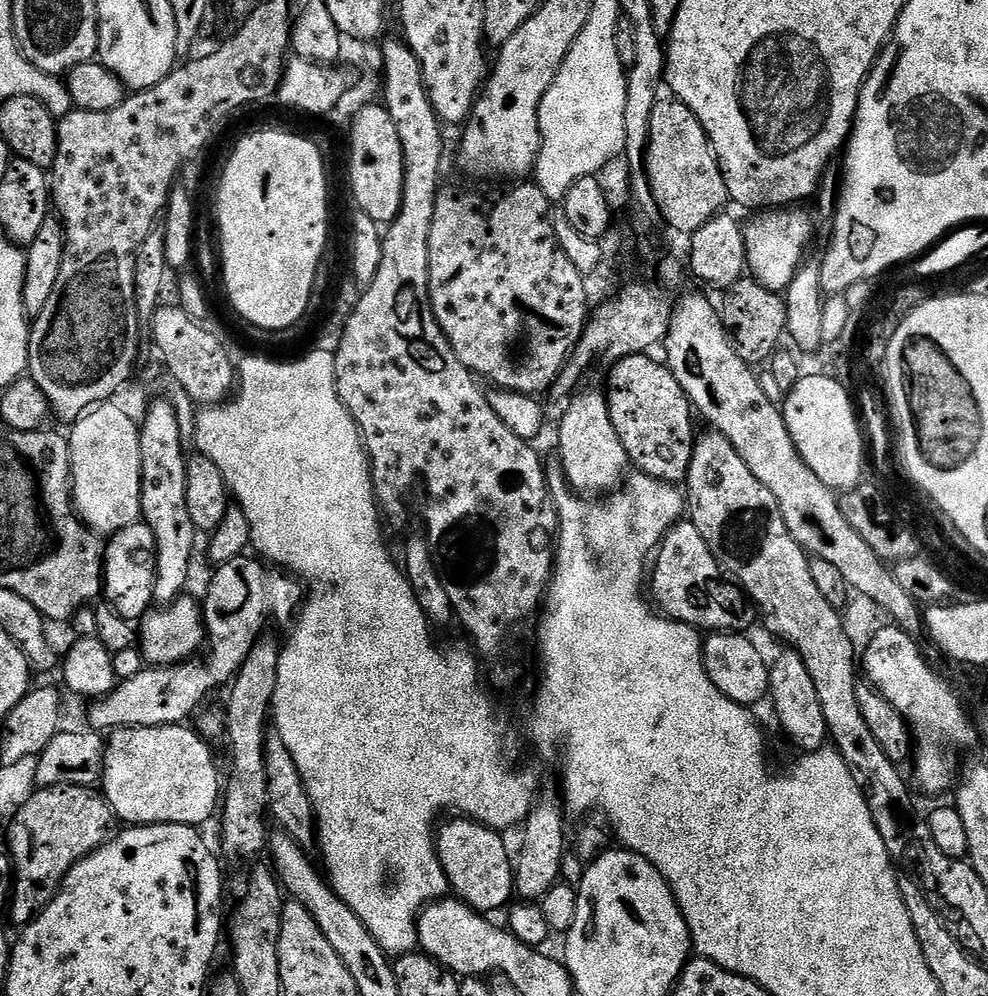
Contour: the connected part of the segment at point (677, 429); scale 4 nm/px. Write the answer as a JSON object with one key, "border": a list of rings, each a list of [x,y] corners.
{"border":[[[652,354],[627,356],[611,365],[612,373],[608,376],[608,389],[606,389],[608,409],[611,421],[614,422],[614,430],[618,430],[618,438],[628,451],[629,461],[650,478],[667,484],[679,485],[688,479],[690,460],[698,439],[697,421],[694,419],[692,403],[688,401],[688,396],[682,390],[682,386],[678,386],[678,378],[674,378],[667,363],[660,361],[659,364],[654,357],[655,355]]]}

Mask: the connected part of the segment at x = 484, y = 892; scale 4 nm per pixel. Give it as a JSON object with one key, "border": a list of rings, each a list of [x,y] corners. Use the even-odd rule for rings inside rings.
{"border":[[[452,818],[449,824],[441,823],[436,832],[436,853],[440,855],[440,861],[444,867],[444,873],[448,879],[451,891],[460,900],[468,904],[473,911],[481,914],[491,914],[499,908],[509,907],[508,899],[513,899],[516,890],[516,874],[514,871],[514,860],[508,856],[508,848],[499,831],[495,828],[488,828],[476,820],[467,818]]]}

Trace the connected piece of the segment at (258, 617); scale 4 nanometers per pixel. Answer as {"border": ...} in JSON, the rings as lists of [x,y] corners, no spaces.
{"border":[[[245,554],[234,558],[230,562],[219,565],[215,569],[212,581],[208,584],[208,597],[202,600],[202,615],[206,627],[206,651],[203,653],[204,661],[193,658],[182,664],[167,666],[146,666],[134,678],[119,681],[116,688],[107,698],[100,698],[89,710],[88,716],[92,719],[91,727],[101,734],[111,733],[117,728],[157,728],[167,724],[184,724],[192,715],[205,707],[204,699],[211,692],[216,692],[220,687],[231,685],[239,674],[240,668],[246,662],[250,650],[256,645],[257,640],[265,635],[268,619],[273,616],[278,623],[284,624],[297,615],[302,603],[301,581],[293,578],[287,571],[276,566],[269,566],[263,559],[251,560],[251,555]]]}

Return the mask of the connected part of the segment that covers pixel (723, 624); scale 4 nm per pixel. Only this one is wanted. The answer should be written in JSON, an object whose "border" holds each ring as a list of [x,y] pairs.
{"border":[[[691,522],[675,524],[665,534],[664,541],[655,553],[654,563],[650,568],[650,600],[669,620],[681,620],[697,630],[709,628],[707,631],[712,634],[744,634],[749,631],[747,628],[752,624],[752,616],[748,613],[750,601],[744,595],[743,588],[731,579],[718,575],[718,565],[714,554],[710,554],[710,546],[706,546],[706,538],[698,534],[698,526]]]}

